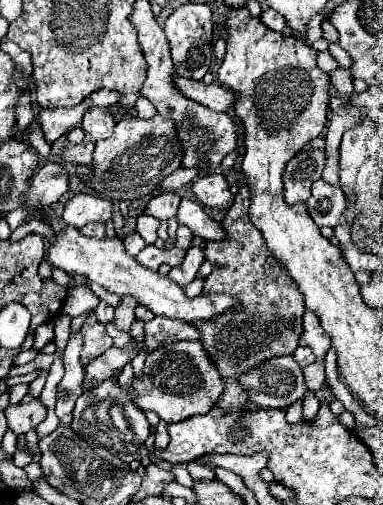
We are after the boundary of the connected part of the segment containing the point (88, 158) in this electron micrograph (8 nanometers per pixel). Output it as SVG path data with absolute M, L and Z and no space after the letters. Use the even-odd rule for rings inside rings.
M65 140L63 142L63 158L69 162L81 162L81 164L91 166L93 164L93 148L95 148L93 140L81 142L81 144L71 144L69 140ZM89 148L91 148L91 152L89 152Z

